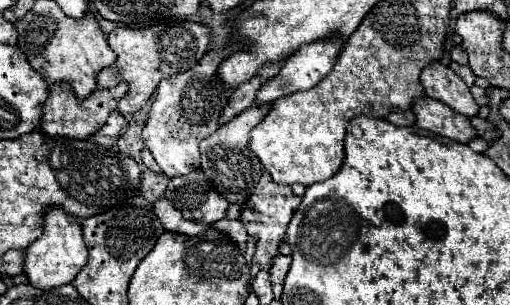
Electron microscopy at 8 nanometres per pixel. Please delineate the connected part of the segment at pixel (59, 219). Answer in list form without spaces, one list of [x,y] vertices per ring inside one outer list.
[[[50,206],[44,212],[42,236],[24,250],[24,274],[28,276],[30,284],[36,288],[62,286],[76,278],[80,268],[86,264],[86,258],[88,258],[88,250],[84,246],[80,218],[70,216],[68,212],[64,212],[64,208]]]

